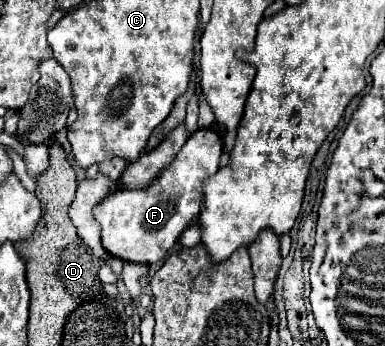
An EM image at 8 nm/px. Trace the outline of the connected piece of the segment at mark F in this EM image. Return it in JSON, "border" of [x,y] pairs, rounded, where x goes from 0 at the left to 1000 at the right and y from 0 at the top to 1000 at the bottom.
{"border":[[[514,373],[488,396],[452,465],[384,535],[322,540],[306,529],[301,552],[244,598],[244,633],[260,645],[270,720],[317,754],[379,766],[421,754],[468,673],[509,639],[525,587],[525,523],[566,494],[571,448],[571,390],[545,373]]]}

